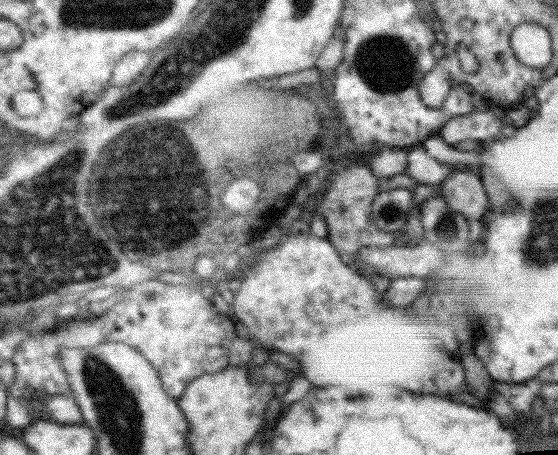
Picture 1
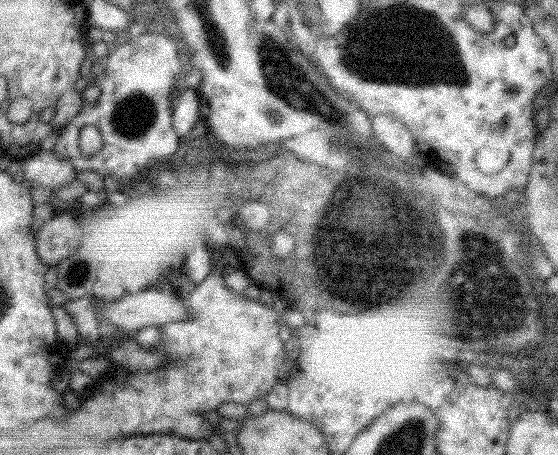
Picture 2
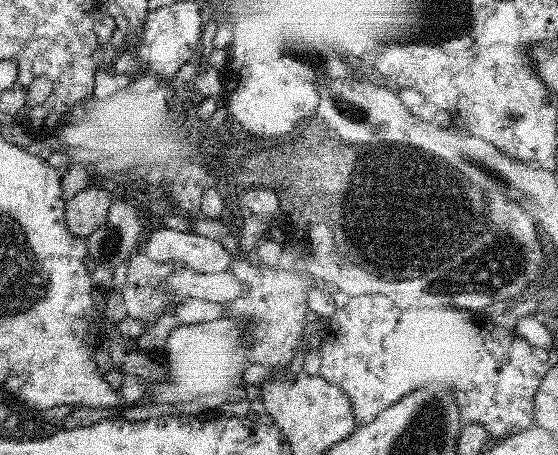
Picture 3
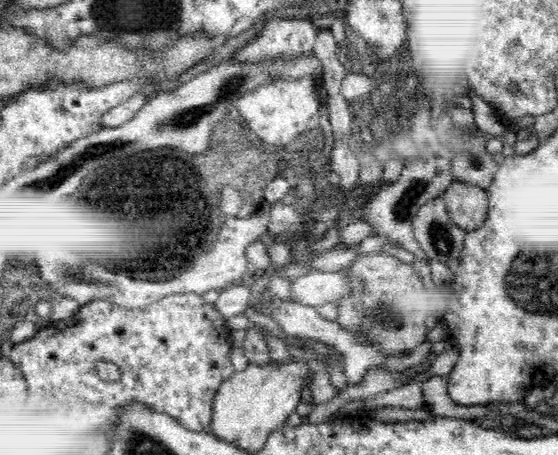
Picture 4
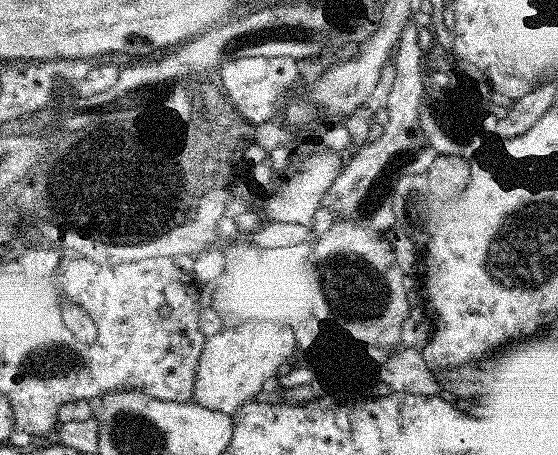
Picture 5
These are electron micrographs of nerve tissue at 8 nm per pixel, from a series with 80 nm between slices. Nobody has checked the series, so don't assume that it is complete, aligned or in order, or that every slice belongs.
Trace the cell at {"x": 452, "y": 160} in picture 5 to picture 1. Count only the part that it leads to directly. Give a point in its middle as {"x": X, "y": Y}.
{"x": 465, "y": 192}

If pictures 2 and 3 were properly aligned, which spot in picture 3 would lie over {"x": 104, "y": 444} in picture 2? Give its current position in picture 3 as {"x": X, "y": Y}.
{"x": 137, "y": 421}

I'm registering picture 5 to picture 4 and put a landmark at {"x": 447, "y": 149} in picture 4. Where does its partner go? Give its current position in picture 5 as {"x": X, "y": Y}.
{"x": 434, "y": 124}

